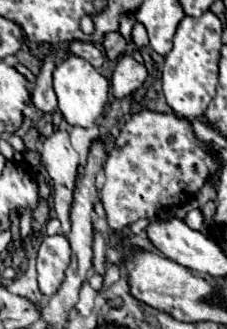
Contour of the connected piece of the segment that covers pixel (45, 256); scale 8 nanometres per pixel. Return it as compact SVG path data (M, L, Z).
M53 235L43 239L37 255L39 289L43 295L51 297L59 289L59 285L63 283L69 259L71 259L71 247L63 235Z

